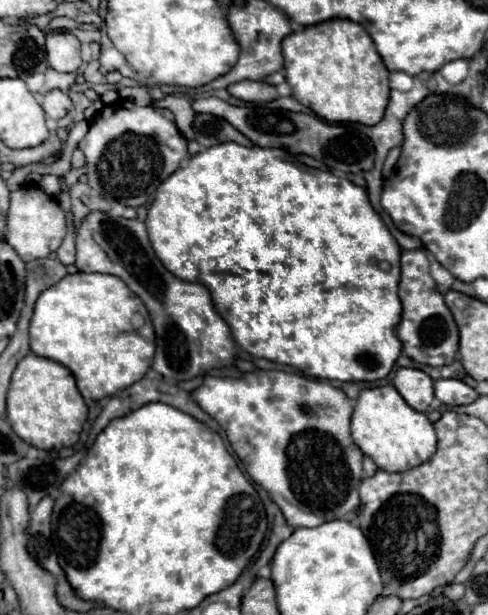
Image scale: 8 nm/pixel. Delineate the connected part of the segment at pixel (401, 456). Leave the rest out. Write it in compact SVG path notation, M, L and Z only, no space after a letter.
M394 386L360 392L352 414L352 440L384 472L406 472L428 462L436 452L436 432L426 414L410 408Z

